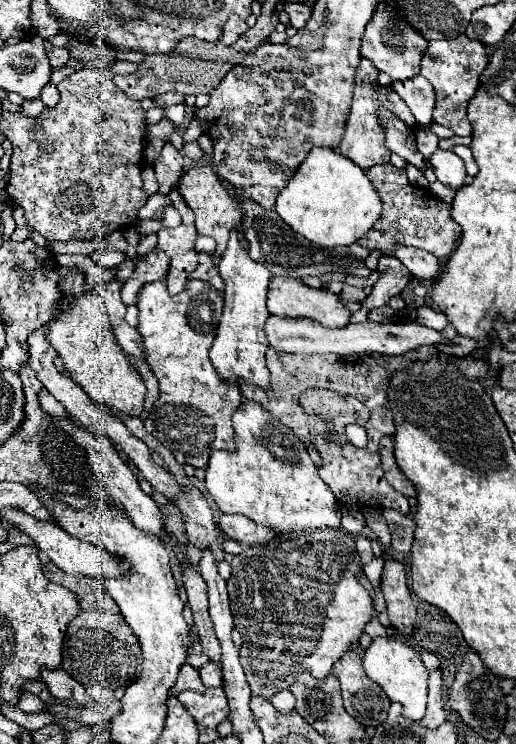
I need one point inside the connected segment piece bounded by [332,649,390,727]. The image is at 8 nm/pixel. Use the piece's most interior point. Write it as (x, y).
(365, 700)

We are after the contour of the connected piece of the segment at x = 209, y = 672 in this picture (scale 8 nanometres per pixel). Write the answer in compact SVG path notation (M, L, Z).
M208 663L200 669L204 675L208 687L222 687L222 665L220 663Z

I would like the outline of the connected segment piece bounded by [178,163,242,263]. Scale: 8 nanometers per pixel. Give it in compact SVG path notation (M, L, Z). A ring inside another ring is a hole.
M208 163L202 165L192 165L178 181L178 191L182 193L186 205L196 213L196 229L200 235L210 235L216 239L216 251L214 251L214 261L220 261L220 255L224 253L224 247L228 243L228 233L230 229L236 229L236 223L240 223L242 211L240 203L228 193L224 187L222 179L214 173L214 169Z

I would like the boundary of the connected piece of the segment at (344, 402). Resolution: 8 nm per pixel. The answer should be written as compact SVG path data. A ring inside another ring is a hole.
M306 389L300 395L300 403L306 413L328 417L334 423L340 443L346 443L344 427L348 423L366 423L366 405L352 395L340 395L330 389Z

